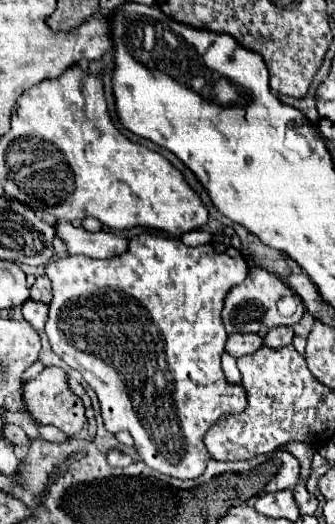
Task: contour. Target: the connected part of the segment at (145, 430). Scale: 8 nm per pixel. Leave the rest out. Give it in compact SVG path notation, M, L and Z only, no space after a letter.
M143 233L143 235L137 235L137 237L129 239L127 251L123 255L117 255L117 257L111 257L111 259L91 259L91 257L85 257L85 255L61 257L61 259L51 261L45 267L45 275L53 283L53 299L49 303L49 319L47 319L47 325L45 325L45 333L49 337L49 343L51 343L53 351L69 367L77 369L83 375L83 379L87 381L87 385L97 393L105 429L111 431L111 433L129 431L135 439L135 449L139 451L141 459L151 469L155 469L159 473L165 473L169 477L177 477L177 479L195 479L195 477L199 477L205 471L205 465L209 461L209 453L203 445L203 435L207 433L211 423L215 423L223 415L239 415L247 409L247 391L245 391L245 387L241 383L239 385L227 383L227 379L223 375L223 369L221 369L221 355L223 355L223 349L225 349L227 333L225 333L225 327L219 319L219 311L223 309L223 299L225 299L227 291L247 277L247 263L245 263L245 257L241 255L241 251L233 249L231 245L227 247L223 243L217 243L217 241L201 245L201 247L187 247L179 239L171 239L171 237L165 237L165 235L153 235L153 233Z

